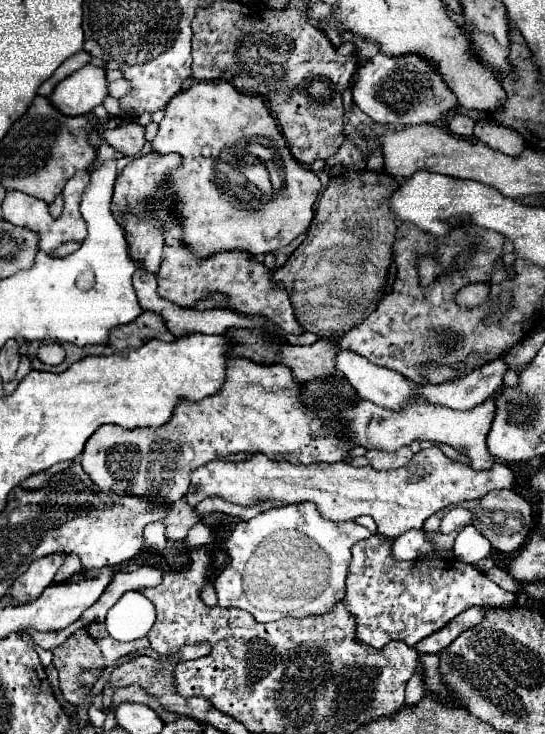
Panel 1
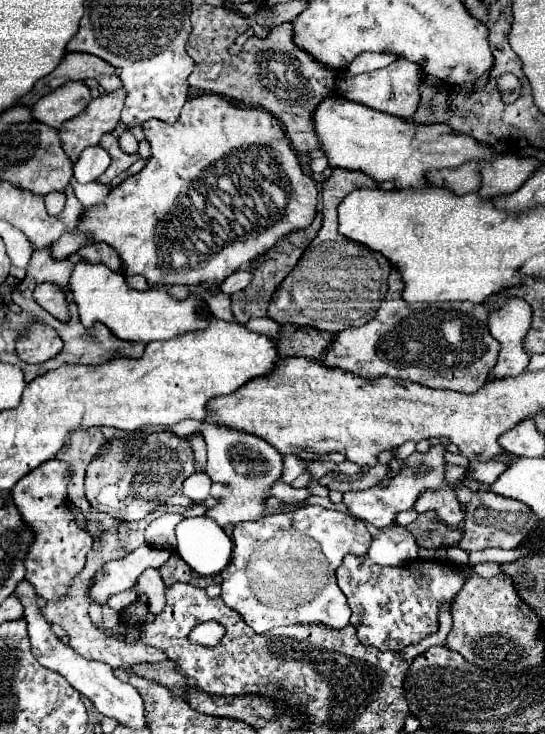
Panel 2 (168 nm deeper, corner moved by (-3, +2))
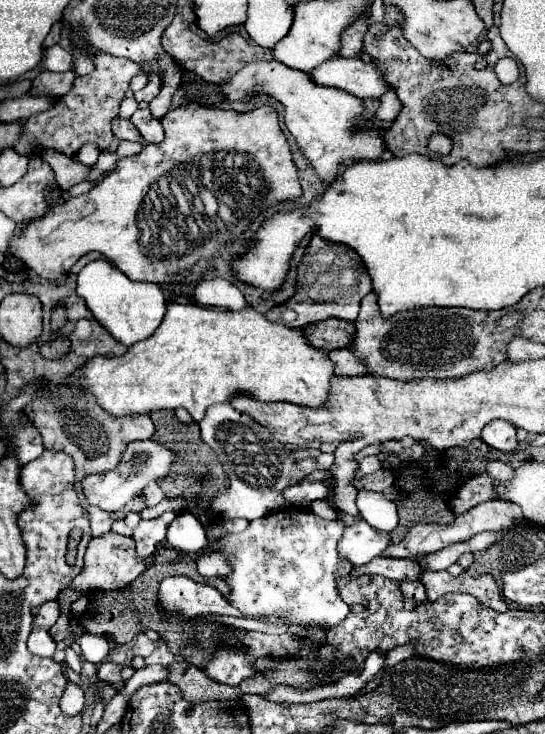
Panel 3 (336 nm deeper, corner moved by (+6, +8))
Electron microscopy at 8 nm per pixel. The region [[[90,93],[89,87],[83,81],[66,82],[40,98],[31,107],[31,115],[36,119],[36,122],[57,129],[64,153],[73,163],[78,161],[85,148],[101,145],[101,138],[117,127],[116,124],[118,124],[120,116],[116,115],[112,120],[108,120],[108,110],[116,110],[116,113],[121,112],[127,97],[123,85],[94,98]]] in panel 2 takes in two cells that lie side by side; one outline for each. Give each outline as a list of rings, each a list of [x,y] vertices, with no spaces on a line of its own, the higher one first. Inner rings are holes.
[[[83,81],[66,82],[32,105],[32,118],[57,129],[69,118],[85,110],[93,99],[90,93],[89,87]]]
[[[123,85],[116,90],[104,92],[94,97],[80,114],[69,118],[57,128],[64,153],[71,162],[78,161],[85,148],[101,145],[101,138],[117,127],[120,116],[116,115],[112,120],[108,120],[108,110],[121,112],[126,97]]]

